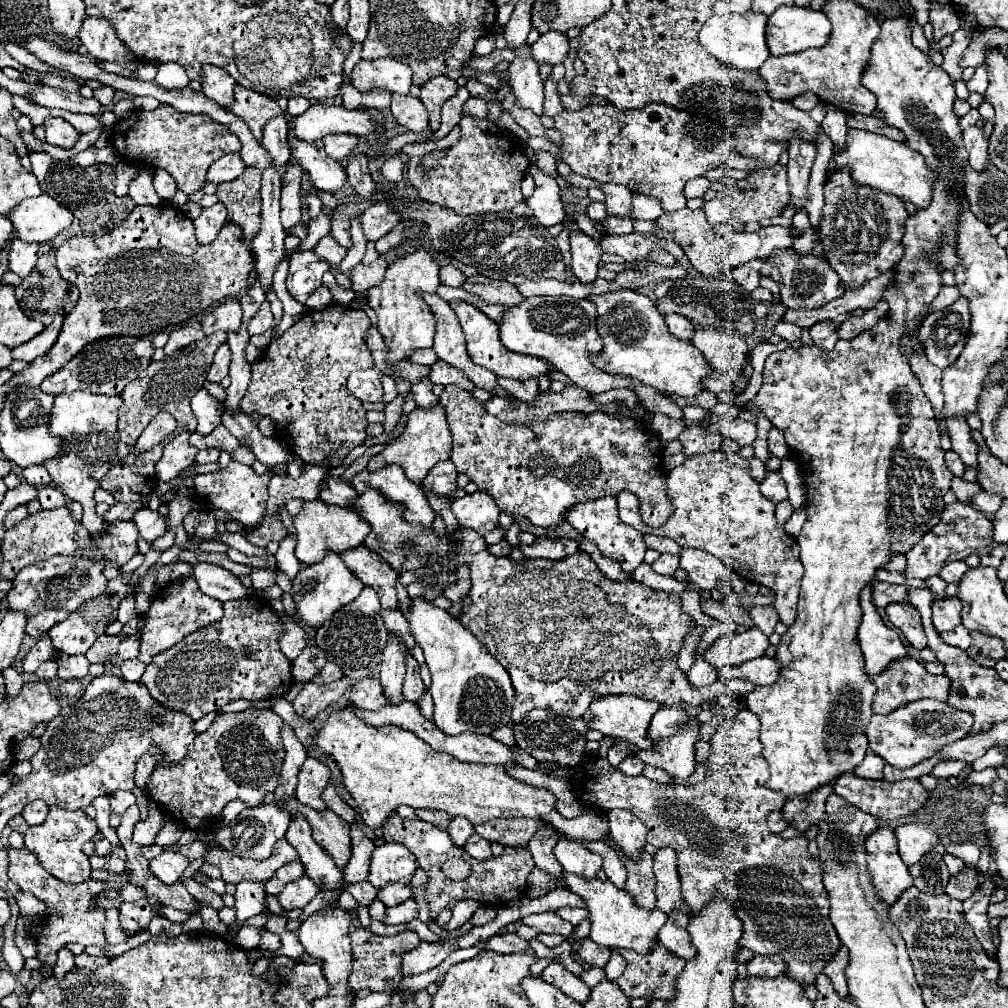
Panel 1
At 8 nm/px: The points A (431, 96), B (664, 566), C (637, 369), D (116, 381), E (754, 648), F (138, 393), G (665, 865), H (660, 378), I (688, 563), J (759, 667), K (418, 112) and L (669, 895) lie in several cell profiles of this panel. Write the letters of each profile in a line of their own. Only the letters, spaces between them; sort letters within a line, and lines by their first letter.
A
B
C H
D
E
F
G L
I
J
K

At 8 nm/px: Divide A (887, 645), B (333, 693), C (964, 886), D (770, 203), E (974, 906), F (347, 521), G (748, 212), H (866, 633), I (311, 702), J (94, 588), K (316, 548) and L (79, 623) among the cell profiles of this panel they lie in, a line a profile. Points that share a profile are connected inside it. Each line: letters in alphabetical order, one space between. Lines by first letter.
A H
B I
C
D G
E
F K
J
L

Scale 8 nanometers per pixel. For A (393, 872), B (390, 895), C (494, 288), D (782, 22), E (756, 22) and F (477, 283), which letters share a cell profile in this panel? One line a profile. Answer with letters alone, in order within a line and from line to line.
A
B
C F
D
E

